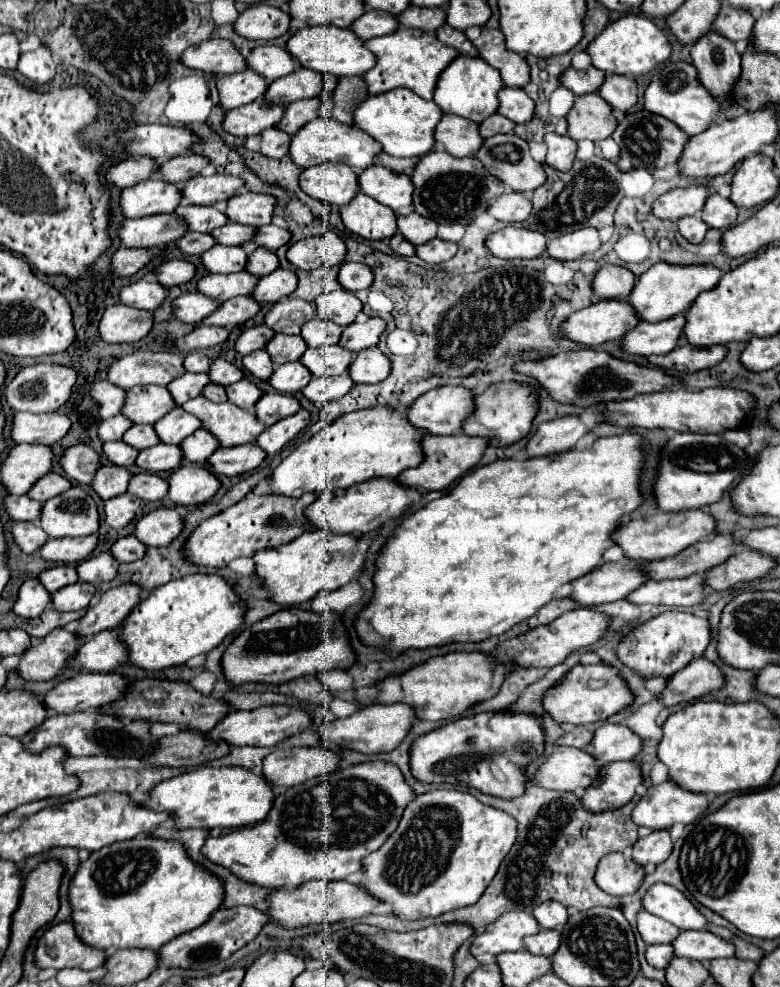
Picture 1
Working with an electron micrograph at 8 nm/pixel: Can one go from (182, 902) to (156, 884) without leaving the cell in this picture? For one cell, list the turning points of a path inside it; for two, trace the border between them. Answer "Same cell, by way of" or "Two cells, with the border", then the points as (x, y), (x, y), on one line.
Same cell, by way of (167, 896)

